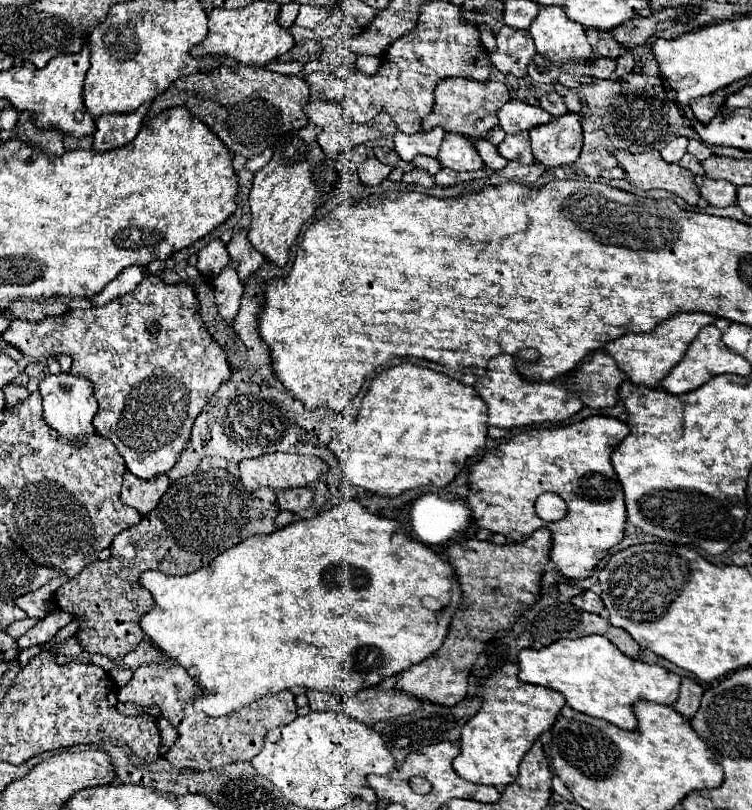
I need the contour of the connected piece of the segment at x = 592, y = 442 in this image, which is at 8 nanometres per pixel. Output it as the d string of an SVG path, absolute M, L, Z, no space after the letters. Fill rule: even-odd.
M596 414L568 426L530 428L516 434L508 442L500 442L496 454L488 452L486 460L480 460L470 468L466 504L472 510L472 522L478 528L504 534L514 542L522 542L538 528L548 528L552 530L550 560L556 566L556 570L568 578L592 576L596 564L608 554L610 548L614 548L624 538L624 522L626 522L624 494L622 494L622 486L616 482L616 472L610 464L610 454L626 434L628 434L628 426L624 422L612 416ZM544 492L554 492L566 502L568 510L562 520L546 522L538 518L538 514L534 512L534 502Z

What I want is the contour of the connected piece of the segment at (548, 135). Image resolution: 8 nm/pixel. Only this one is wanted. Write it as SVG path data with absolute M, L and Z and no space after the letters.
M568 112L552 118L548 124L534 126L530 142L536 162L542 162L546 168L574 164L582 150L580 114Z

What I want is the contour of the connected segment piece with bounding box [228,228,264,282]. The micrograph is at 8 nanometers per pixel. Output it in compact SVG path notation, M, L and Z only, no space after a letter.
M244 228L238 234L234 234L232 240L230 240L230 244L228 244L230 264L238 270L242 282L248 278L248 274L252 274L254 270L258 270L260 264L264 262L264 256L258 250L254 250L254 246L250 246L248 230L250 228Z

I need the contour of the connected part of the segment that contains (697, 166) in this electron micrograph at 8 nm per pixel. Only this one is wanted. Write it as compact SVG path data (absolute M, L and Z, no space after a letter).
M684 154L684 158L678 162L682 168L686 168L686 170L690 170L692 174L704 174L704 170L702 170L702 164L692 156L692 154Z

